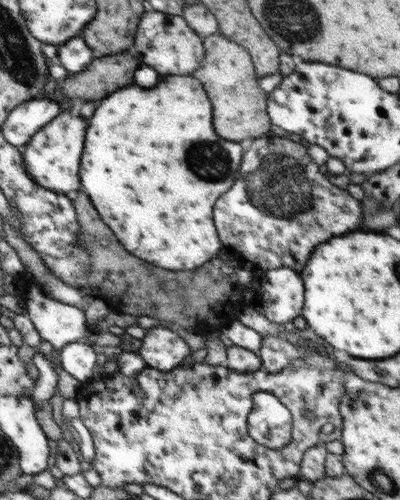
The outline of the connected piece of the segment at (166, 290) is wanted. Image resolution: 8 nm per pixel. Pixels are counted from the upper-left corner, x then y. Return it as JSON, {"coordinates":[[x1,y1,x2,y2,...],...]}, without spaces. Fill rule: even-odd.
{"coordinates":[[81,192,74,200,77,219,81,223,80,243,92,256,89,284,92,285,93,295,107,298,107,302,115,300,115,306,123,308,123,312,134,317,150,316,167,319,180,325,192,334,200,335,203,340,211,334,221,334,221,340,227,345,235,342,225,334,233,322,241,322,241,314,250,305,247,301,250,292,245,291,239,282,239,271,242,264,228,250,219,252,213,260,189,272,173,272,159,266,153,266,129,252,113,234,113,230,101,220,95,210,91,198]]}

